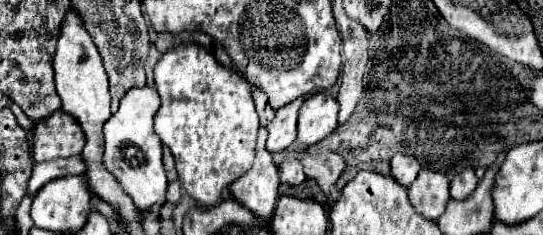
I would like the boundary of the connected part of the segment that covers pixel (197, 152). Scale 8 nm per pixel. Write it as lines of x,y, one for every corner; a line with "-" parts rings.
182,42
168,50
158,60
154,78
162,100
154,116
154,132
170,148
188,196
212,208
220,202
222,190
244,176
254,162
260,122
252,88
196,42

